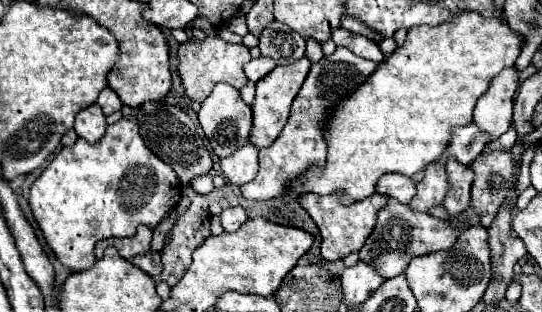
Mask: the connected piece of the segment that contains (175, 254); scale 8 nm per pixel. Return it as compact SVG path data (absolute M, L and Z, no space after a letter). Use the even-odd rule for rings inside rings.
M184 186L182 188L182 196L190 200L188 210L178 218L178 222L174 224L174 228L170 230L170 240L168 244L160 250L162 256L162 276L158 276L158 282L166 282L170 288L176 286L180 282L180 278L186 274L186 270L192 264L192 252L198 244L202 244L202 240L206 240L210 236L210 210L208 210L208 200L204 194L194 192L192 186Z

